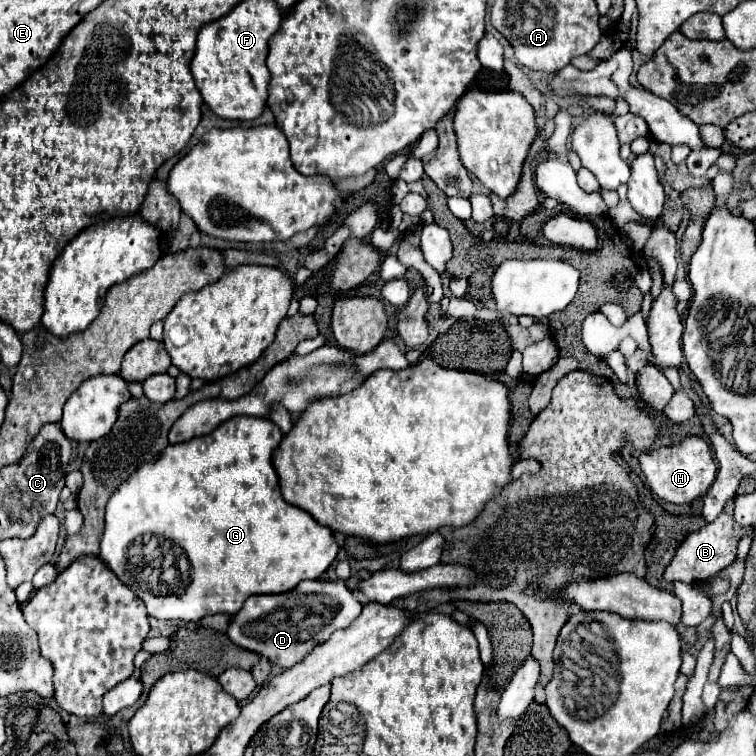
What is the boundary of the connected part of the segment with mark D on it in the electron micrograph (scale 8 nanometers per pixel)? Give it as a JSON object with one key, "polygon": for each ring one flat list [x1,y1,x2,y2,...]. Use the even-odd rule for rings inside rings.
{"polygon":[[301,581,287,593,251,595,233,617,227,635,235,645,267,657,285,671,301,663,317,645,323,645,333,631,349,627,361,609,363,605,341,581]]}

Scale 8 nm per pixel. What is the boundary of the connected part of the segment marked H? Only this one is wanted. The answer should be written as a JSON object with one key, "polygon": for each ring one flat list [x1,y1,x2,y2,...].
{"polygon":[[689,435,681,443,643,453,637,457,637,461,641,465,641,471,645,473,645,479,651,487,651,491,655,495,659,495,661,499,665,499,669,503,677,503,677,505,693,503,695,499,703,497,709,491,711,483,715,481,715,473,717,473,717,465,713,461,711,447,705,443,705,439,701,439,697,435]]}

